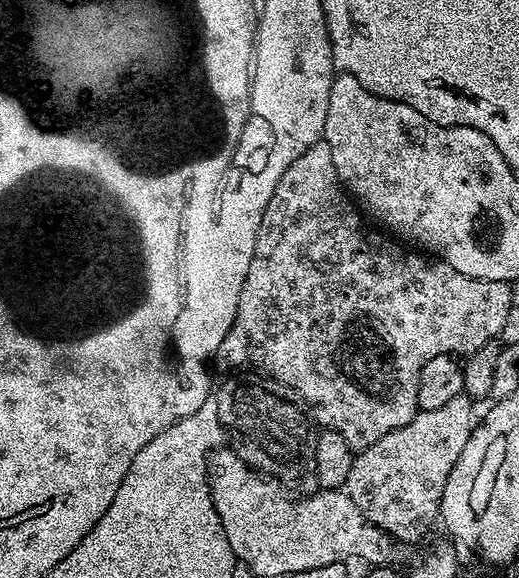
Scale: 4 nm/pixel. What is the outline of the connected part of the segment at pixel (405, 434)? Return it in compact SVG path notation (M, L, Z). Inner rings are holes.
M461 395L450 399L446 407L434 407L434 411L421 409L405 426L382 435L374 444L367 445L353 456L346 492L357 507L366 511L372 524L396 540L409 543L422 540L431 531L432 524L435 521L437 524L442 495L446 491L446 479L450 479L450 471L454 471L454 463L458 463L458 455L474 428L471 404L473 402L467 396Z

